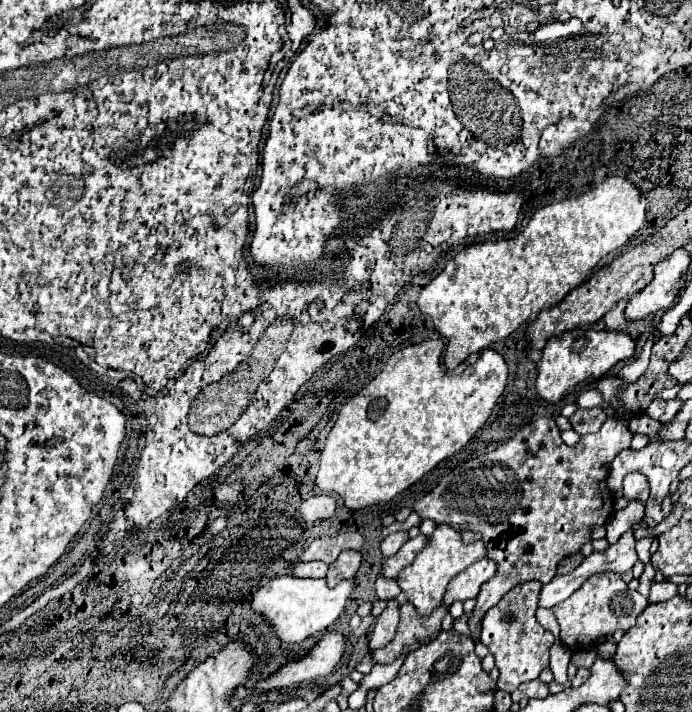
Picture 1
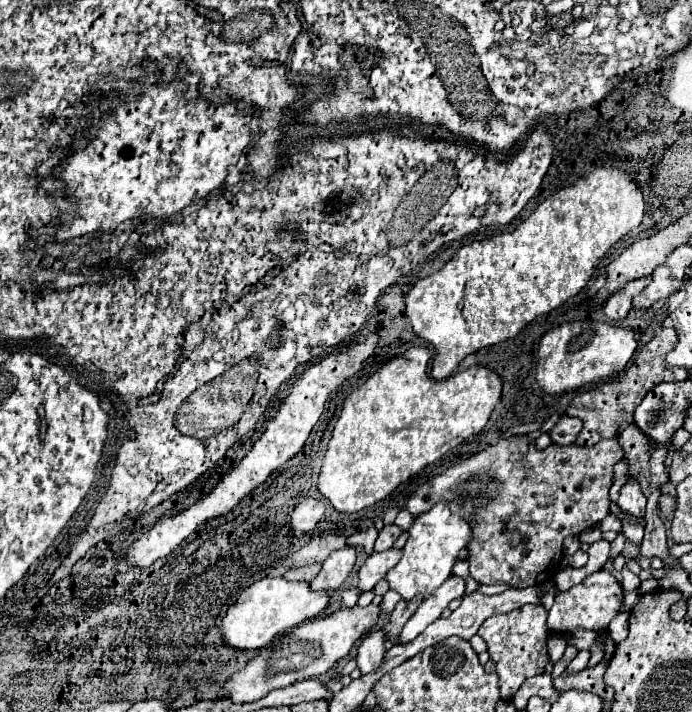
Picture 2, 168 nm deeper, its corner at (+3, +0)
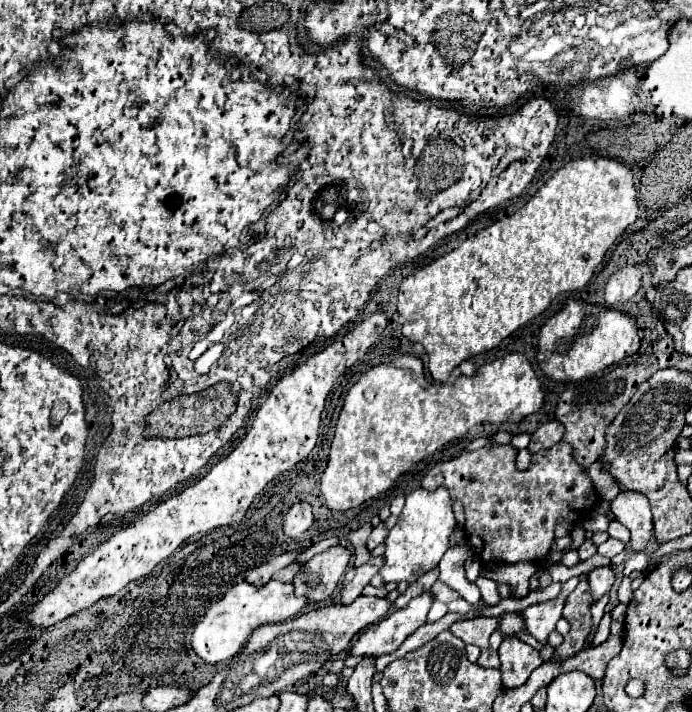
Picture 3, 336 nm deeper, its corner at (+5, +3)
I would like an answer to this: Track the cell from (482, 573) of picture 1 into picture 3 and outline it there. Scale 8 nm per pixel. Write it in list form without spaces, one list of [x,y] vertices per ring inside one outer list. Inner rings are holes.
[[[424,592],[416,596],[406,608],[392,612],[388,618],[382,618],[378,624],[372,624],[358,642],[350,648],[352,656],[382,656],[392,654],[400,648],[400,644],[422,624],[426,624],[426,616],[434,596]]]

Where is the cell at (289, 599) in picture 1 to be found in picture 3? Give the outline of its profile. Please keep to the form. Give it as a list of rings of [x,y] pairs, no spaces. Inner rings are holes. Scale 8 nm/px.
[[[270,580],[264,586],[252,586],[248,582],[240,582],[230,588],[216,604],[212,604],[206,614],[198,620],[192,634],[192,648],[204,662],[222,662],[226,658],[232,658],[248,642],[256,628],[260,628],[262,624],[284,622],[300,614],[306,604],[308,600],[294,596],[294,584]]]

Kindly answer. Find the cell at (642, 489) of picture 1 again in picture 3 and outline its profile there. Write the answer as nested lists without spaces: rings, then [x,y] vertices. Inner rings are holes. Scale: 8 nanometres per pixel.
[[[620,492],[612,500],[612,512],[616,514],[616,520],[632,532],[630,546],[636,552],[644,550],[652,536],[652,512],[648,498],[640,496],[640,492]]]

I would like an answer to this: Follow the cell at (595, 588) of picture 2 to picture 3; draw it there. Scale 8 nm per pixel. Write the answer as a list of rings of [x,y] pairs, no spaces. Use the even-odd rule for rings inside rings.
[[[602,566],[602,568],[594,568],[588,576],[588,584],[592,588],[592,596],[594,602],[598,602],[602,596],[606,596],[614,584],[614,572],[610,566]]]

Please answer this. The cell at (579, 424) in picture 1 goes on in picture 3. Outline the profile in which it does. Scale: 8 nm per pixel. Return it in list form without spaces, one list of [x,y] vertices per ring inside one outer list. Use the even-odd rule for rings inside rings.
[[[550,420],[550,422],[542,424],[532,434],[532,440],[530,440],[528,448],[530,448],[530,452],[538,452],[538,450],[552,448],[554,444],[558,444],[562,440],[562,434],[564,434],[564,426],[558,420]]]

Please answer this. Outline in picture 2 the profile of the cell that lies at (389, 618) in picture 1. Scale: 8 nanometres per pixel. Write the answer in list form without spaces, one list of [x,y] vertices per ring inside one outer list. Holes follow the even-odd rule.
[[[378,629],[378,631],[372,631],[368,637],[364,637],[360,649],[358,649],[358,669],[362,675],[374,671],[380,667],[382,659],[384,659],[384,641],[386,641],[386,635]]]

